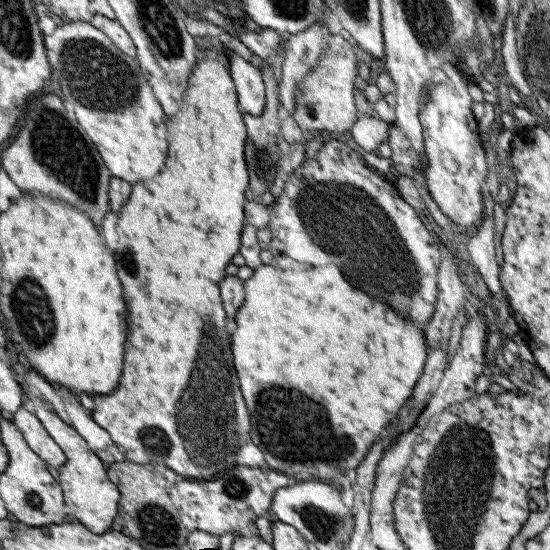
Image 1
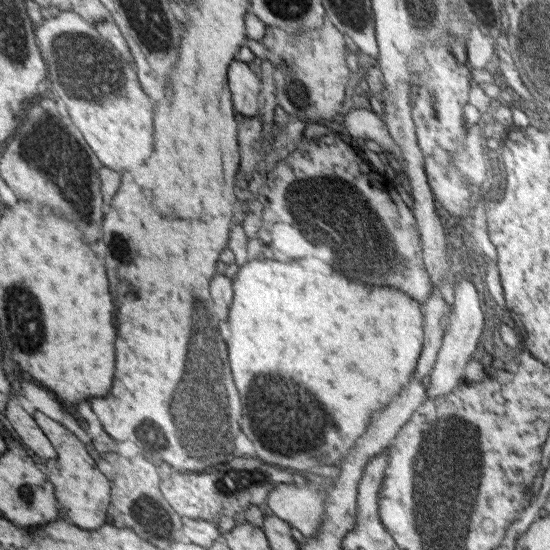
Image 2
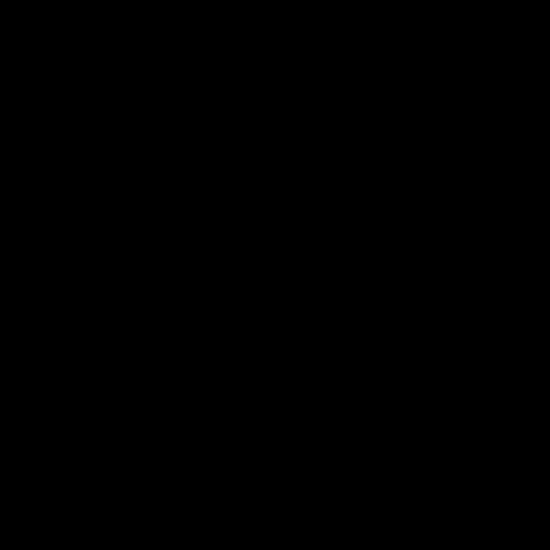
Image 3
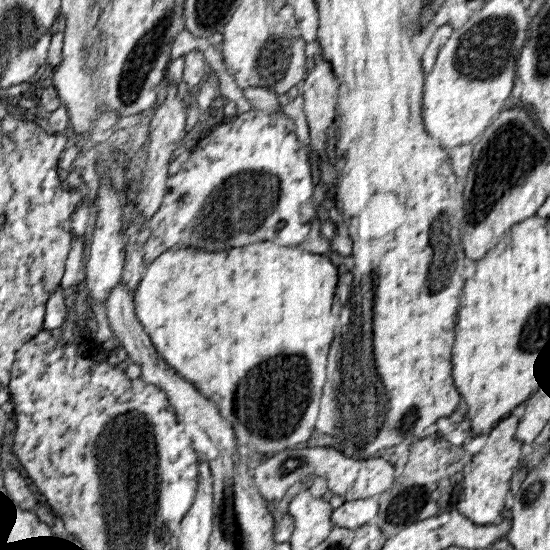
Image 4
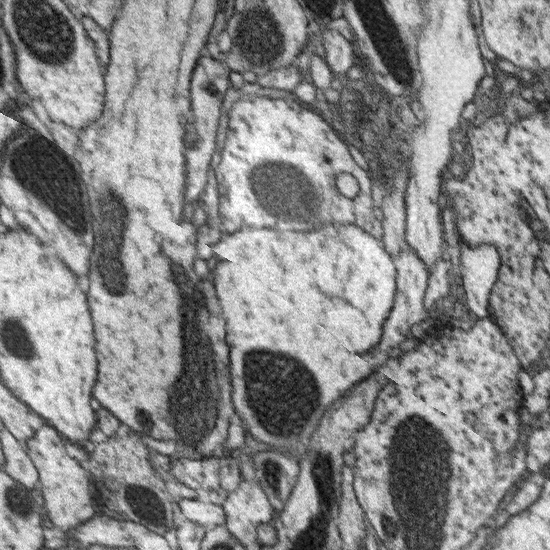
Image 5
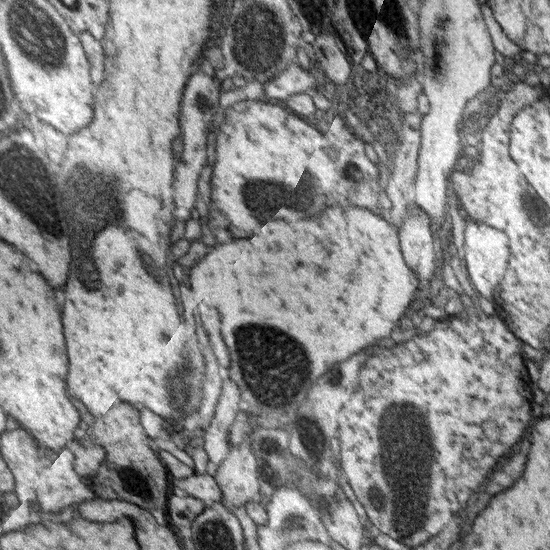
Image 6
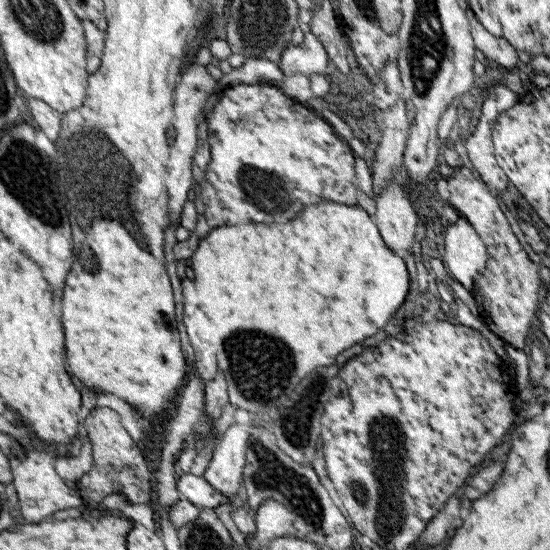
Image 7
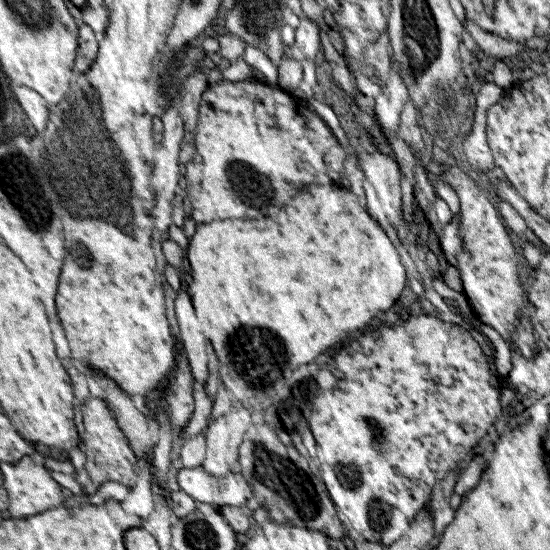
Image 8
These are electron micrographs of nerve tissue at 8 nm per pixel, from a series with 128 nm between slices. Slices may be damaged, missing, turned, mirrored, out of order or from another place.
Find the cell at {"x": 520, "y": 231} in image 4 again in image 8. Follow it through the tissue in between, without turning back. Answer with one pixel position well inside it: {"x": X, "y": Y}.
{"x": 0, "y": 330}

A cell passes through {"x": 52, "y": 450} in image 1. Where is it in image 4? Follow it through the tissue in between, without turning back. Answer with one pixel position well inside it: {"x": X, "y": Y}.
{"x": 539, "y": 405}

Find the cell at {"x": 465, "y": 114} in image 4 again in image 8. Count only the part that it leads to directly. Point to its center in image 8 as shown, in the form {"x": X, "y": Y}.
{"x": 37, "y": 39}

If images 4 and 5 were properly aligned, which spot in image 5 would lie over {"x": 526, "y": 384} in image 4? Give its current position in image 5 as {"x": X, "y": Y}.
{"x": 33, "y": 391}

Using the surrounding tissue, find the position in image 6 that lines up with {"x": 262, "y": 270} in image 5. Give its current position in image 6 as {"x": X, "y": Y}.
{"x": 279, "y": 267}

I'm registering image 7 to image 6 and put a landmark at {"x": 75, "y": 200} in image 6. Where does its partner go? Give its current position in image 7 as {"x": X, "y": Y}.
{"x": 82, "y": 190}

